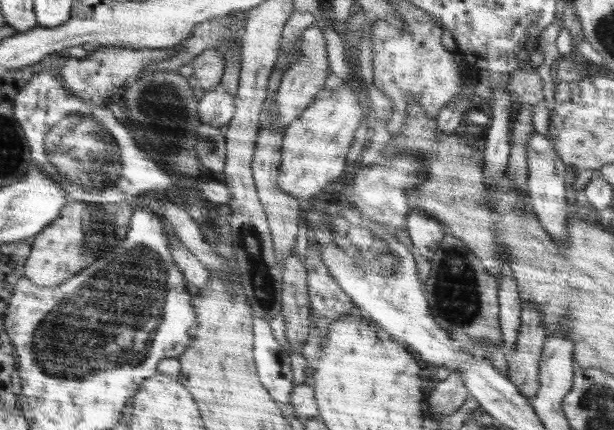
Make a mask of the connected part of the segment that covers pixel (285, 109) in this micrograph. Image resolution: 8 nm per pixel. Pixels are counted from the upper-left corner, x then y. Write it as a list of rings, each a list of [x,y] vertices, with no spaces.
[[[311,25],[302,34],[304,46],[298,60],[282,76],[282,83],[276,92],[276,103],[278,117],[276,119],[280,126],[285,129],[292,121],[295,121],[301,112],[319,96],[324,84],[332,78],[333,73],[329,69],[329,59],[327,58],[327,43],[323,36],[323,29],[319,26]]]

